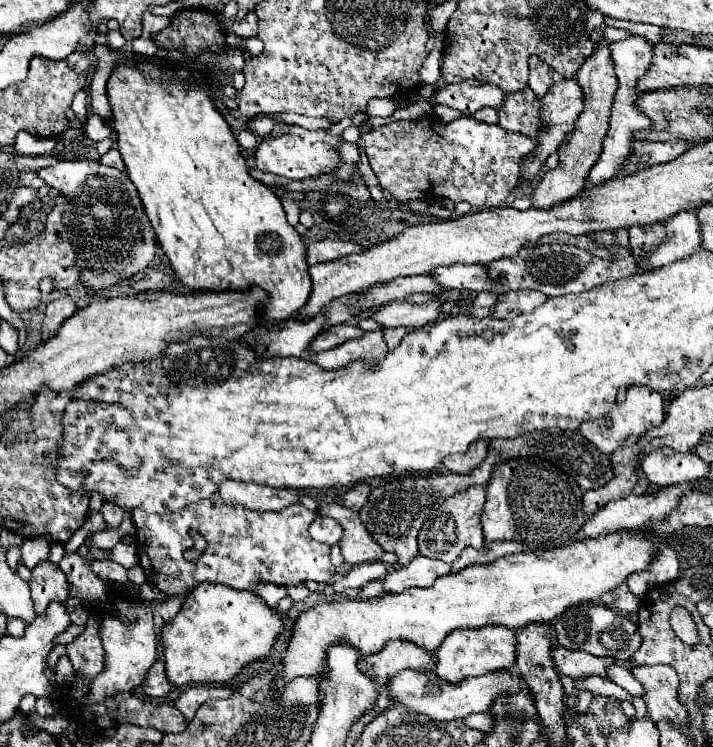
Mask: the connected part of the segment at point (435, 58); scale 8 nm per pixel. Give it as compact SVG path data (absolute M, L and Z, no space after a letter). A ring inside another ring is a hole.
M436 36L435 47L431 50L431 54L425 58L421 70L419 70L419 78L421 82L417 84L423 86L423 84L437 84L441 80L441 72L439 72L439 58L441 58L444 49L444 41L442 36Z

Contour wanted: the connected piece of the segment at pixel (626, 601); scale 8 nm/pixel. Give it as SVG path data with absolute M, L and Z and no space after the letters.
M621 584L617 590L613 590L613 596L617 598L617 608L623 614L633 614L639 610L639 598L629 592L627 584Z

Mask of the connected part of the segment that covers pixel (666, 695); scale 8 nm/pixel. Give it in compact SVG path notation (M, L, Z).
M635 666L633 676L645 686L643 700L653 722L669 720L675 726L689 726L689 712L677 700L677 674L671 666Z

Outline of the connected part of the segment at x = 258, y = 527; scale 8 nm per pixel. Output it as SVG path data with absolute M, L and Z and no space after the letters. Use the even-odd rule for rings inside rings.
M213 494L211 498L189 504L185 510L165 516L145 514L143 510L133 510L131 514L137 526L137 554L141 554L139 562L147 580L169 598L185 594L201 582L221 582L237 590L251 590L255 582L289 586L315 580L331 584L335 574L329 560L329 546L315 542L307 532L317 514L307 510L303 504L293 504L279 512L255 512L239 504L225 504L219 494ZM191 530L199 532L207 540L207 548L195 564L183 560L183 552L193 548L189 536ZM175 582L181 582L183 586L177 586Z

